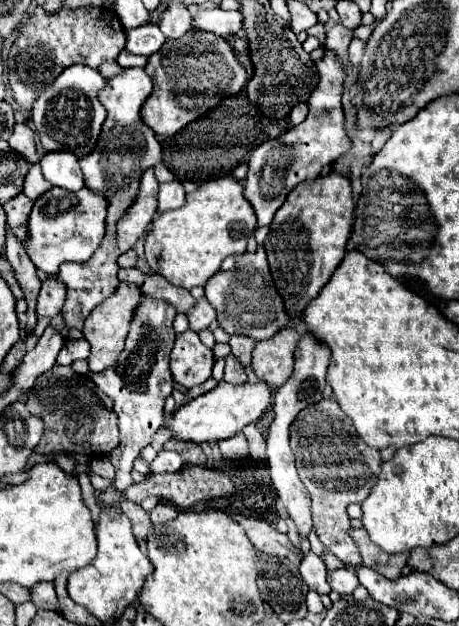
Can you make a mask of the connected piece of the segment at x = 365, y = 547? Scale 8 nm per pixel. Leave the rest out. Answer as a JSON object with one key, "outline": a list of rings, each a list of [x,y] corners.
{"outline":[[[351,529],[349,531],[353,541],[359,545],[361,557],[363,557],[363,565],[371,567],[373,571],[381,573],[387,579],[399,579],[403,567],[407,565],[407,555],[409,553],[385,553],[379,551],[379,547],[375,547],[375,543],[371,543],[367,531],[361,529]]]}

